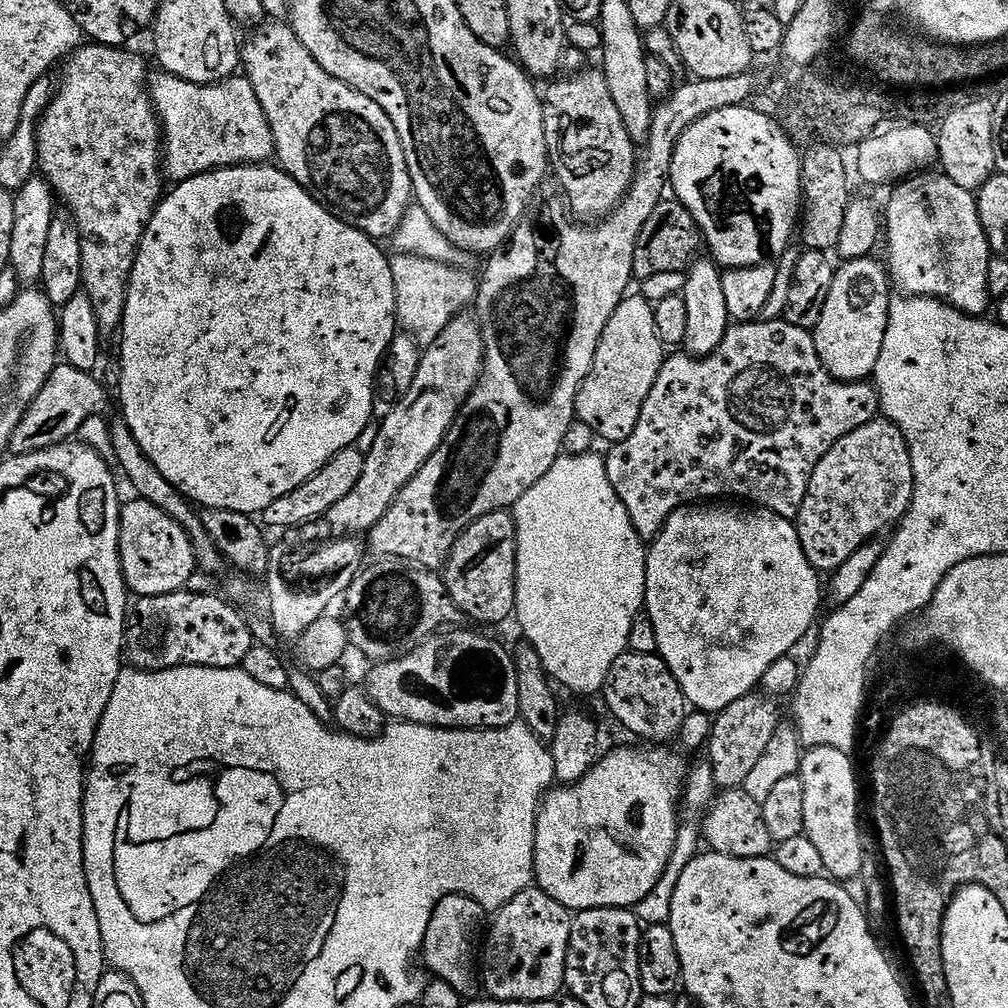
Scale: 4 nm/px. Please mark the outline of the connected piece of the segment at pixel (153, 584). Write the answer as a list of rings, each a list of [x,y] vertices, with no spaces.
[[[139,498],[125,503],[120,510],[120,561],[124,571],[124,583],[133,597],[165,596],[171,592],[178,592],[189,587],[192,575],[198,572],[195,552],[186,530],[178,522],[172,520],[170,515],[150,502]]]

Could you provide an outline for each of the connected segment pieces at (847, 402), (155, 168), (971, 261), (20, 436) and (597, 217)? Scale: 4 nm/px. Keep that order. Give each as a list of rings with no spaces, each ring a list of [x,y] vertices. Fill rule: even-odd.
[[[761,319],[759,322],[753,322],[751,324],[737,324],[733,323],[727,334],[724,336],[722,342],[720,343],[720,348],[716,352],[712,352],[711,355],[697,358],[694,356],[689,356],[687,354],[679,354],[680,356],[669,355],[665,359],[664,365],[660,368],[660,373],[658,378],[654,382],[654,386],[650,390],[650,394],[646,398],[646,402],[642,406],[642,414],[638,418],[638,426],[634,426],[634,430],[630,434],[630,438],[626,438],[621,444],[611,445],[606,452],[606,463],[608,465],[608,477],[610,478],[610,486],[614,486],[614,490],[618,494],[618,498],[626,506],[626,510],[630,514],[632,519],[632,525],[634,530],[640,535],[640,539],[645,542],[651,542],[656,539],[656,536],[664,528],[664,524],[670,518],[670,514],[674,514],[674,510],[685,507],[689,504],[694,504],[697,502],[716,502],[721,498],[732,498],[728,496],[737,496],[737,501],[747,502],[749,505],[764,508],[767,512],[773,512],[778,514],[782,518],[787,520],[795,521],[796,517],[799,516],[802,510],[802,502],[806,498],[808,493],[808,487],[810,486],[810,478],[814,474],[814,470],[818,466],[818,462],[822,462],[822,458],[826,458],[826,454],[837,444],[837,442],[842,439],[846,434],[850,434],[854,430],[858,430],[864,424],[868,424],[871,420],[877,419],[881,415],[880,410],[880,395],[876,393],[875,387],[868,382],[845,382],[843,380],[836,380],[832,375],[827,372],[822,366],[822,362],[818,358],[818,350],[816,349],[816,338],[815,335],[807,328],[799,328],[793,324],[788,323],[787,320],[766,320]]]
[[[95,42],[85,43],[67,57],[63,65],[64,77],[55,89],[52,97],[52,104],[44,112],[38,123],[37,136],[37,158],[39,160],[39,171],[52,187],[55,195],[62,201],[63,207],[71,212],[76,219],[76,225],[80,231],[80,245],[82,246],[82,292],[90,298],[94,306],[94,314],[98,318],[98,326],[105,337],[115,337],[119,333],[121,323],[124,318],[124,307],[128,301],[128,279],[132,277],[132,267],[136,261],[136,251],[140,248],[140,243],[144,233],[148,231],[148,224],[159,207],[162,197],[165,195],[166,176],[162,171],[162,129],[160,127],[160,117],[156,115],[156,108],[152,105],[150,95],[150,71],[132,52],[124,52],[123,47],[107,48],[105,44]]]
[[[917,174],[897,183],[891,189],[886,212],[886,244],[888,240],[888,260],[886,267],[893,285],[901,288],[905,297],[925,296],[930,300],[940,300],[957,308],[966,316],[983,317],[993,303],[988,292],[990,262],[994,257],[990,242],[978,214],[977,197],[966,191],[958,182],[943,174]]]
[[[58,364],[47,379],[46,386],[38,394],[11,436],[9,451],[13,455],[40,452],[56,444],[67,443],[87,425],[89,417],[95,415],[106,396],[101,384],[91,373],[78,370],[71,364]]]
[[[590,71],[569,75],[569,80],[557,79],[542,103],[550,168],[572,207],[571,215],[581,216],[576,218],[584,222],[600,222],[628,195],[636,179],[638,148],[622,122],[622,114],[618,114],[618,106],[614,106],[614,98],[610,98],[603,71]]]

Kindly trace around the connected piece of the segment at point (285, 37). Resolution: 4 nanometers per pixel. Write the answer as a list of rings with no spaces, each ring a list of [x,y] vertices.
[[[268,22],[260,30],[249,44],[243,45],[242,68],[270,122],[276,143],[274,156],[279,167],[323,202],[328,211],[342,222],[362,230],[362,234],[371,240],[387,241],[402,226],[402,220],[414,204],[410,170],[394,122],[390,122],[386,110],[382,110],[378,102],[326,74],[287,23]]]

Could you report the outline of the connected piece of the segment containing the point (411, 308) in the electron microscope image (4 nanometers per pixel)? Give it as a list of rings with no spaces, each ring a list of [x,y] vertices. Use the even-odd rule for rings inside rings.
[[[417,256],[391,257],[394,274],[394,294],[396,295],[396,318],[399,327],[409,336],[413,336],[421,344],[433,344],[446,326],[465,311],[464,308],[473,303],[478,291],[477,277],[463,272],[463,267],[451,264],[430,262]]]

